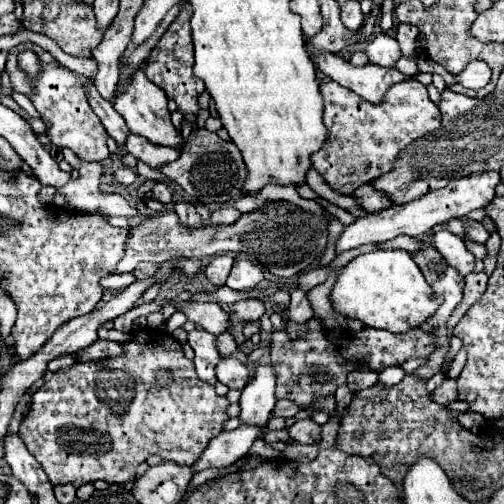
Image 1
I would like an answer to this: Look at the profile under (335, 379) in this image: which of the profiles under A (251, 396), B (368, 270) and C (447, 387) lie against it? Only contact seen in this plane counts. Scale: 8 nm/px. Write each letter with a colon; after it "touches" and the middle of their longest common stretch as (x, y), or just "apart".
A: touches (275, 378)
B: touches (390, 331)
C: apart

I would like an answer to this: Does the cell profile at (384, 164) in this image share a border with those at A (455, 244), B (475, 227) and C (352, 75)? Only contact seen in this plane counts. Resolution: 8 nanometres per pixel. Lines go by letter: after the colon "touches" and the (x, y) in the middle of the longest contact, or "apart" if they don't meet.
A: apart
B: apart
C: touches (362, 97)

